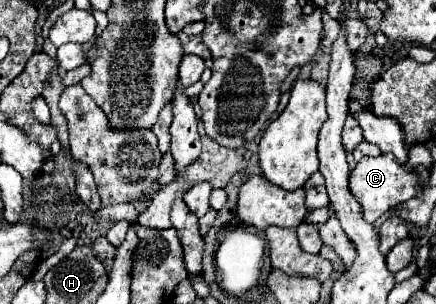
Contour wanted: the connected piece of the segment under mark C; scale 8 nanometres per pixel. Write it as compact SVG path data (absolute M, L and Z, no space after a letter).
M380 154L376 158L364 156L350 174L350 192L364 208L364 218L370 224L376 222L392 206L414 198L414 186L416 186L414 174L410 174L410 170L402 170L402 166L398 166L398 162L394 162L392 154Z

